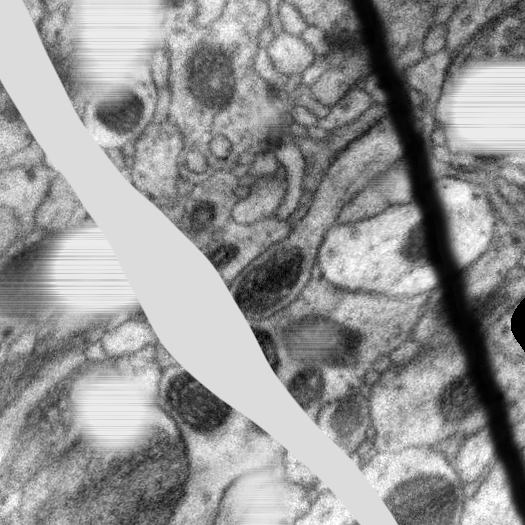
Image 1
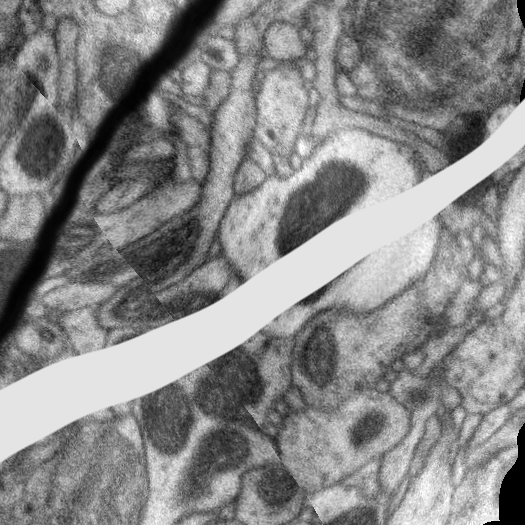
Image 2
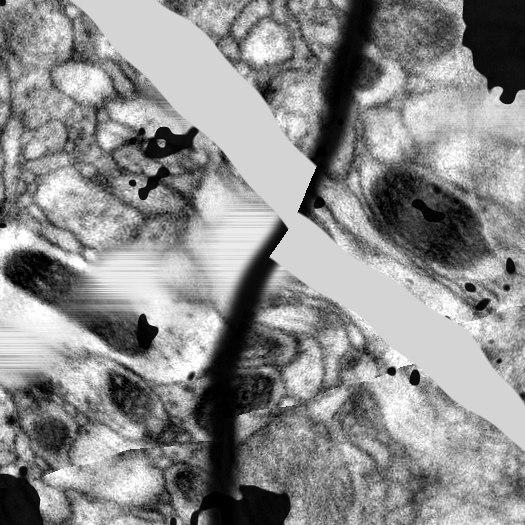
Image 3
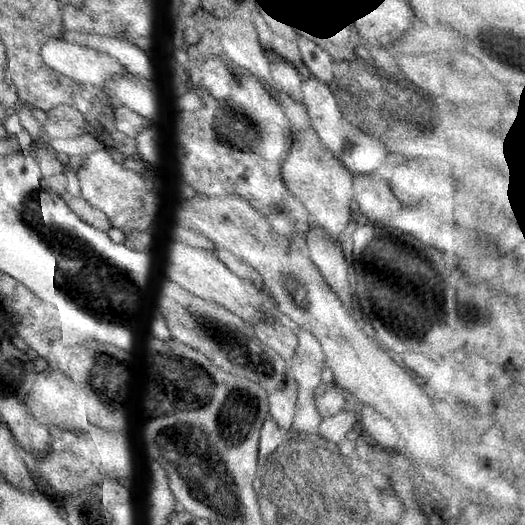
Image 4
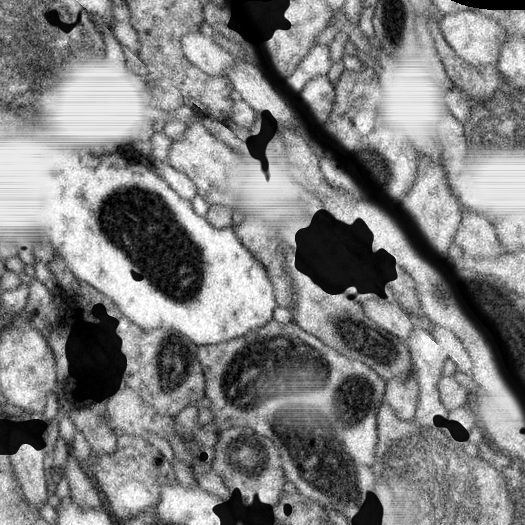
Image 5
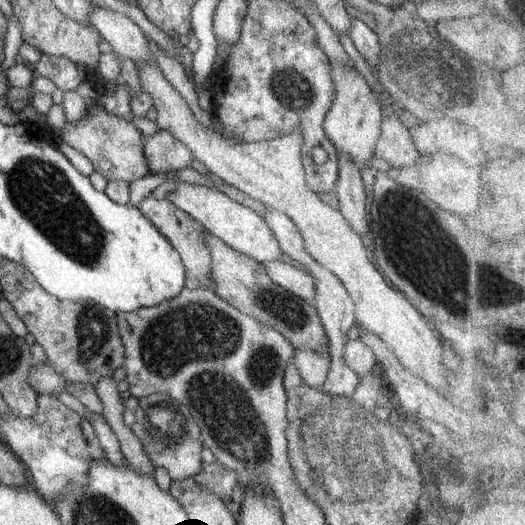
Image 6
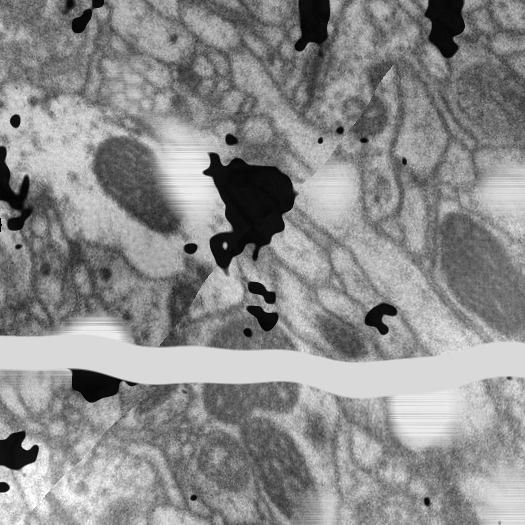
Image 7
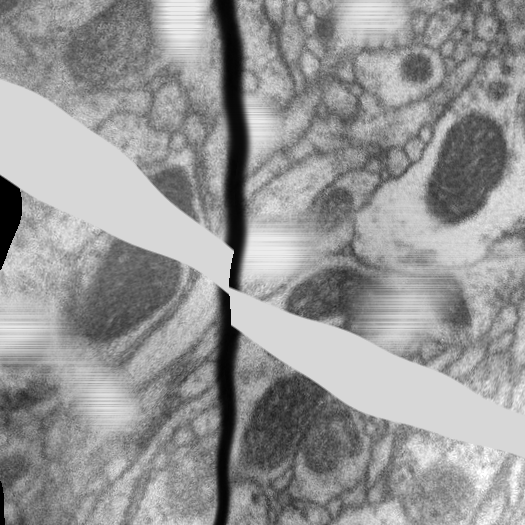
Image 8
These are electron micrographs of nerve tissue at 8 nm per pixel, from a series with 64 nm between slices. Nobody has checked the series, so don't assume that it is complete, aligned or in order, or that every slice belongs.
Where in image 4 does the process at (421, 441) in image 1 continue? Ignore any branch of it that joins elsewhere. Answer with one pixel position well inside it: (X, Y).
(55, 402)

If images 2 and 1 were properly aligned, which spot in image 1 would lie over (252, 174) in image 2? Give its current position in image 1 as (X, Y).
(365, 208)

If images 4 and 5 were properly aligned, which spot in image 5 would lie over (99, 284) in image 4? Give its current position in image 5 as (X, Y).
(175, 258)

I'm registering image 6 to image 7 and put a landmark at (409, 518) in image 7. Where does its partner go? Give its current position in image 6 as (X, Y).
(357, 435)

